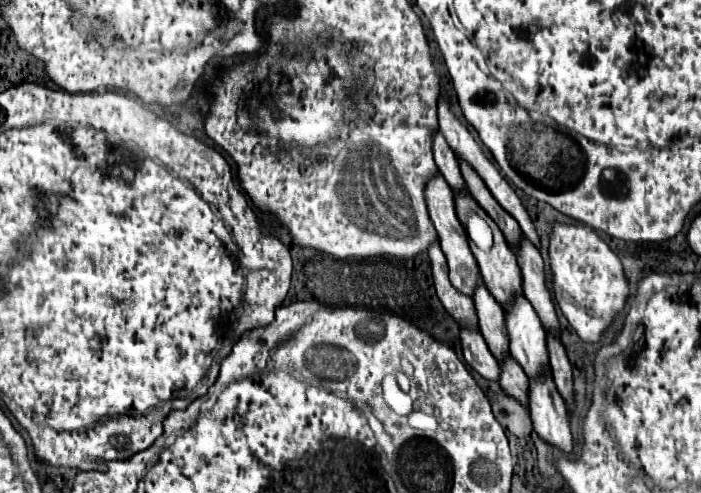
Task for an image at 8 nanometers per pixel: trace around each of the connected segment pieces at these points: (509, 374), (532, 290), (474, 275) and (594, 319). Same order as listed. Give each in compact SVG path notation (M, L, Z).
M506 358L506 362L502 364L502 378L500 378L500 386L502 390L518 400L522 406L528 408L528 376L524 374L524 370L520 368L520 364L514 358Z
M522 238L516 248L518 264L522 268L522 288L528 302L536 308L540 322L546 332L552 332L552 336L560 336L560 322L554 308L554 298L546 286L546 272L544 272L544 260L540 252Z
M436 176L436 178L430 178L430 180L428 180L428 186L426 186L426 204L428 204L430 220L432 220L434 226L436 226L442 252L446 254L446 260L448 260L450 282L452 282L452 286L456 286L462 294L472 296L472 288L476 288L476 280L480 280L480 270L478 270L476 258L472 256L472 250L468 248L466 228L460 224L460 220L458 220L458 216L456 216L456 204L454 204L452 190L448 188L448 184L444 182L442 176Z
M554 224L550 234L550 266L554 280L554 296L568 318L570 326L578 332L580 340L598 344L604 332L622 312L628 298L628 282L620 258L608 248L608 244L588 226Z

